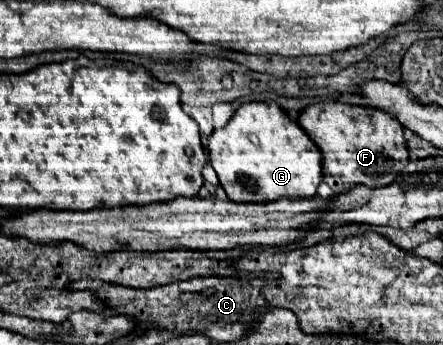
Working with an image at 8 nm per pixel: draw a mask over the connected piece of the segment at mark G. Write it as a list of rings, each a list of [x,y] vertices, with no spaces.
[[[252,101],[240,105],[224,127],[212,131],[208,139],[208,155],[228,199],[238,203],[270,203],[282,197],[314,197],[322,181],[322,155],[318,147],[276,101]]]

